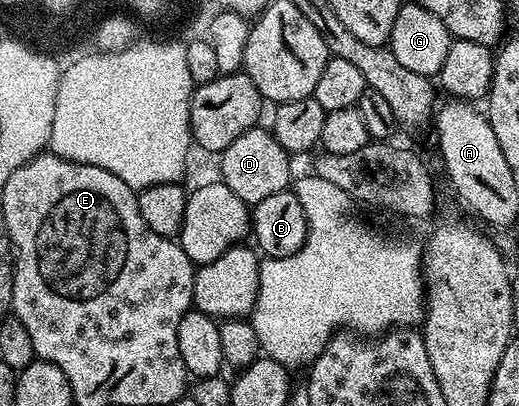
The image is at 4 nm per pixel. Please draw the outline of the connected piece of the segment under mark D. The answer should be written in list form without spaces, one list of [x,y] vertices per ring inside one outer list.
[[[259,124],[237,136],[237,140],[229,144],[229,148],[222,150],[219,160],[219,170],[223,173],[220,174],[221,181],[229,188],[233,188],[233,192],[237,192],[237,196],[241,196],[241,200],[248,204],[266,200],[268,196],[288,189],[293,182],[292,159],[287,150],[281,148],[281,144],[270,129],[263,127],[262,130],[262,125]]]

